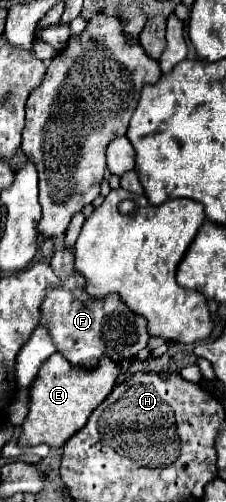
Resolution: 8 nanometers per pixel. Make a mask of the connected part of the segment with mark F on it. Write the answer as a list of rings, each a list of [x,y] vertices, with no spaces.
[[[71,250],[55,252],[51,258],[51,268],[61,278],[61,286],[47,290],[47,296],[41,306],[41,324],[47,326],[57,352],[61,352],[71,364],[93,366],[93,364],[97,364],[97,360],[101,356],[109,356],[115,362],[125,362],[125,360],[135,358],[139,354],[139,350],[143,350],[147,346],[149,332],[147,332],[145,318],[135,314],[133,310],[129,310],[119,294],[109,294],[107,298],[91,298],[85,292],[85,278],[75,270],[75,258],[73,258]]]

